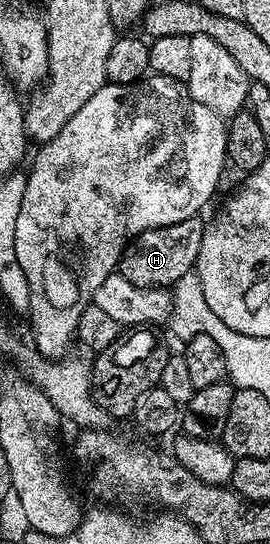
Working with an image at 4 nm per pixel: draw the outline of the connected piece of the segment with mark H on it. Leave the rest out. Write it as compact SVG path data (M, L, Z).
M194 217L159 229L144 231L138 235L121 254L120 275L145 291L153 288L172 288L184 274L192 272L197 265L199 245L205 236L206 224Z

